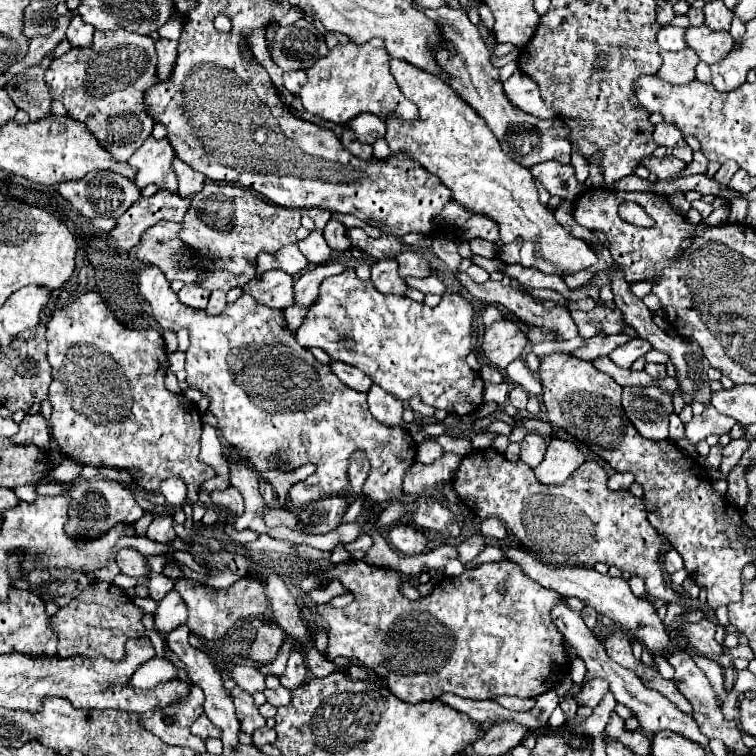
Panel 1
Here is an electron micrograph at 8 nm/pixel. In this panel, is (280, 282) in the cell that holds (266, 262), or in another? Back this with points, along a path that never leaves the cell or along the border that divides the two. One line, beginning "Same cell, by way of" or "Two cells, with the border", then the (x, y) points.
Two cells, with the border (256, 277), (261, 277), (264, 273), (267, 273), (269, 270), (274, 269), (281, 269), (284, 270), (286, 273), (293, 274)

